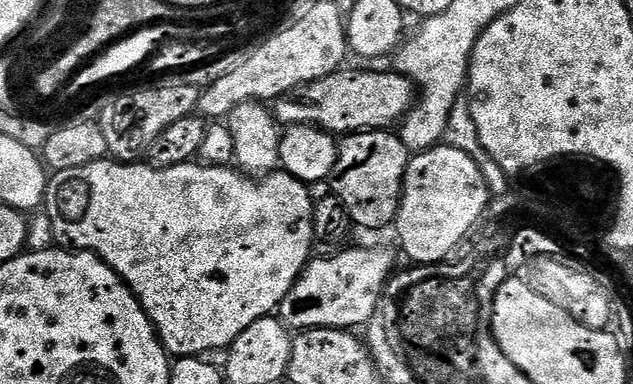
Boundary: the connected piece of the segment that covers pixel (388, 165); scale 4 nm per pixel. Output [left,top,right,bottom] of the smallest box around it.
[330,130,410,231]

